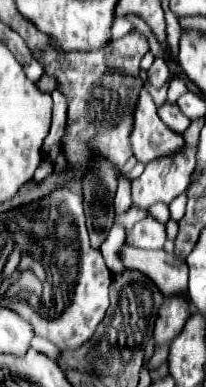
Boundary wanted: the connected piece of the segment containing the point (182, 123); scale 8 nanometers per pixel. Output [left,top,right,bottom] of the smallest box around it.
[158,103,190,133]

